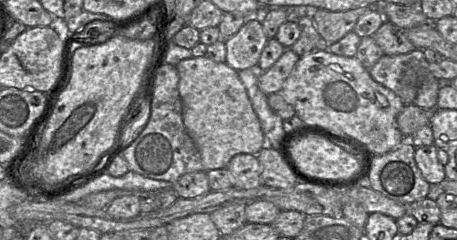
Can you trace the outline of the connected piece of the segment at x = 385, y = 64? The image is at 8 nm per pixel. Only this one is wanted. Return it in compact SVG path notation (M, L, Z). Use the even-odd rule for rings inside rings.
M414 49L405 54L384 54L369 69L371 77L398 95L405 105L413 104L417 92L429 76L428 62L423 50Z

